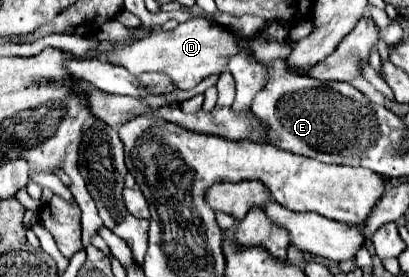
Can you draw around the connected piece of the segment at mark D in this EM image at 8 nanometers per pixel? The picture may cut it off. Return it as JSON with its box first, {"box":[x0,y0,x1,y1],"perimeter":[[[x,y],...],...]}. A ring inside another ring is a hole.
{"box":[107,19,291,89],"perimeter":[[[195,19],[181,23],[173,31],[153,31],[151,35],[137,39],[125,47],[119,47],[107,55],[107,61],[111,65],[121,65],[129,69],[131,75],[141,75],[141,73],[163,73],[167,75],[177,89],[191,89],[195,87],[201,79],[205,79],[211,73],[221,73],[227,69],[227,57],[237,53],[241,47],[247,47],[251,59],[267,63],[275,59],[285,59],[291,49],[291,41],[285,43],[273,43],[263,37],[255,37],[249,41],[241,41],[237,35],[231,31],[223,29],[217,23],[211,23],[207,19]]]}

